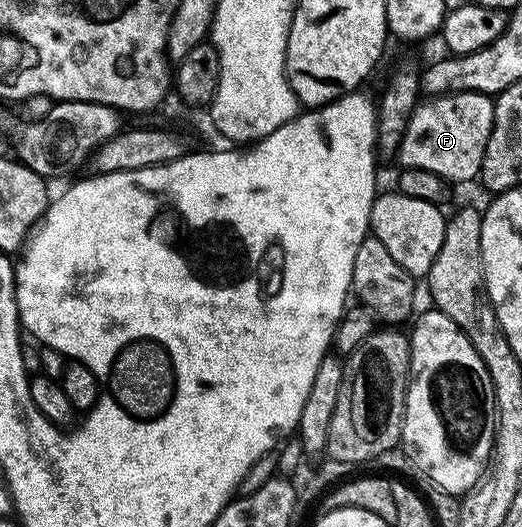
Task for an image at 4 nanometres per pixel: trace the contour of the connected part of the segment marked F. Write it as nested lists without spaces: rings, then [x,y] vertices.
[[[452,92],[445,96],[423,99],[414,105],[410,113],[402,141],[396,153],[396,160],[402,168],[419,168],[432,170],[432,174],[440,174],[447,182],[454,180],[470,180],[482,170],[484,150],[488,146],[488,138],[494,125],[494,100],[482,92]]]

